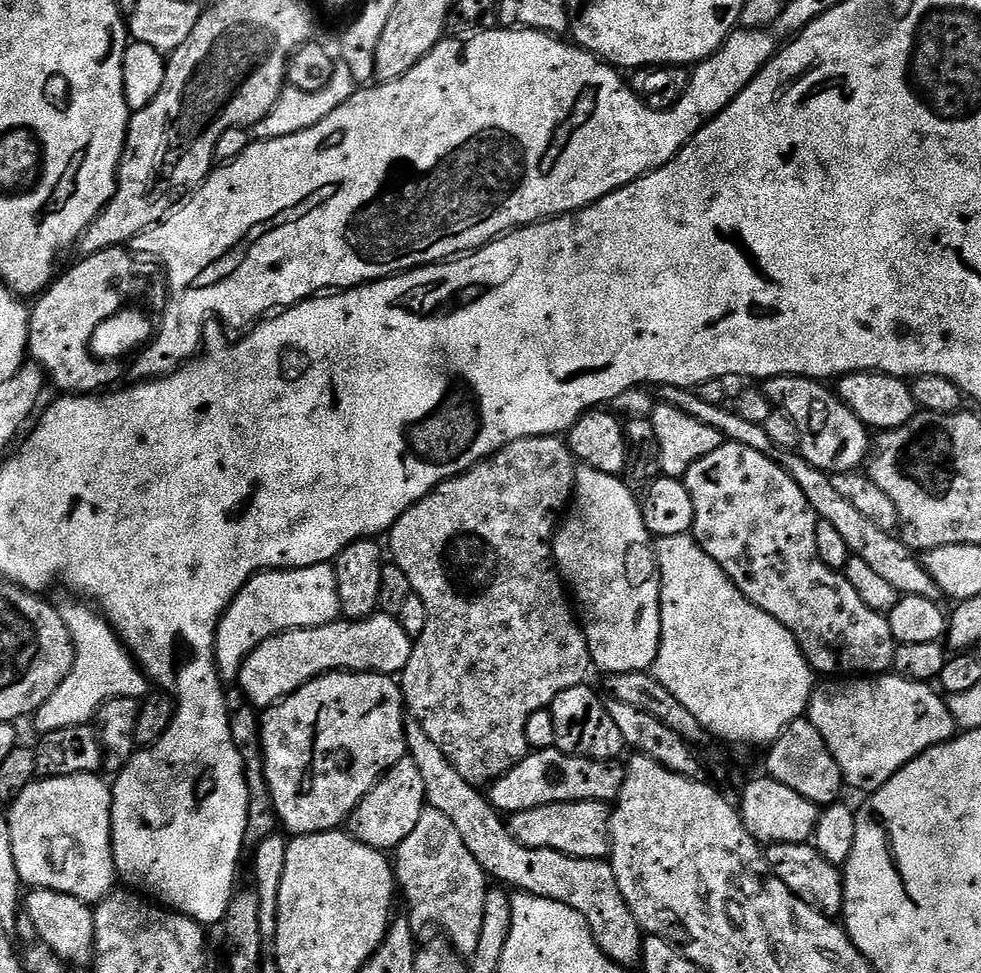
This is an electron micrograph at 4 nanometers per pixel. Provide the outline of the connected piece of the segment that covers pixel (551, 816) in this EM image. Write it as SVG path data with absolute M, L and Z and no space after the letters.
M602 800L545 804L532 810L511 813L506 827L522 846L558 850L567 856L603 860L612 847L612 814Z

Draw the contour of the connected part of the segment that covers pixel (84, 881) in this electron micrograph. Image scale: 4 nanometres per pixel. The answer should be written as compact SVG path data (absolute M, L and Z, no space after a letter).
M74 774L66 778L50 778L49 780L37 779L22 794L11 801L8 821L10 822L10 838L14 842L14 862L18 866L21 885L29 889L45 888L46 890L58 890L60 894L70 894L79 900L85 900L90 906L95 906L101 900L105 900L118 884L116 871L116 859L112 853L112 784L103 780L100 774Z

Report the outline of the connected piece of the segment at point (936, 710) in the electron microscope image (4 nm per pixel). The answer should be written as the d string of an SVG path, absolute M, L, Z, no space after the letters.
M881 674L879 676L870 676L867 678L840 678L835 682L821 683L816 691L812 693L812 700L808 704L806 719L815 726L818 730L818 734L822 734L822 738L826 742L830 754L834 754L834 758L838 762L838 766L844 775L845 785L847 785L849 789L857 788L858 791L864 792L863 794L877 792L883 784L890 782L890 778L894 778L894 774L898 770L902 770L902 766L906 766L906 762L910 762L918 754L930 750L934 745L952 739L952 737L957 735L958 732L954 718L948 709L947 699L945 699L945 697L941 695L931 683L918 680L907 680L907 678L899 674Z

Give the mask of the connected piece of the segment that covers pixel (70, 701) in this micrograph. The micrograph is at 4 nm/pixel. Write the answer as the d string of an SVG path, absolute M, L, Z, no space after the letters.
M76 603L80 604L72 604L68 609L65 607L62 612L76 647L76 662L62 686L58 686L58 690L54 690L54 694L50 694L50 698L46 698L44 705L34 713L34 721L41 733L87 724L106 702L121 696L144 698L150 692L148 677L125 648L116 629L91 603Z

